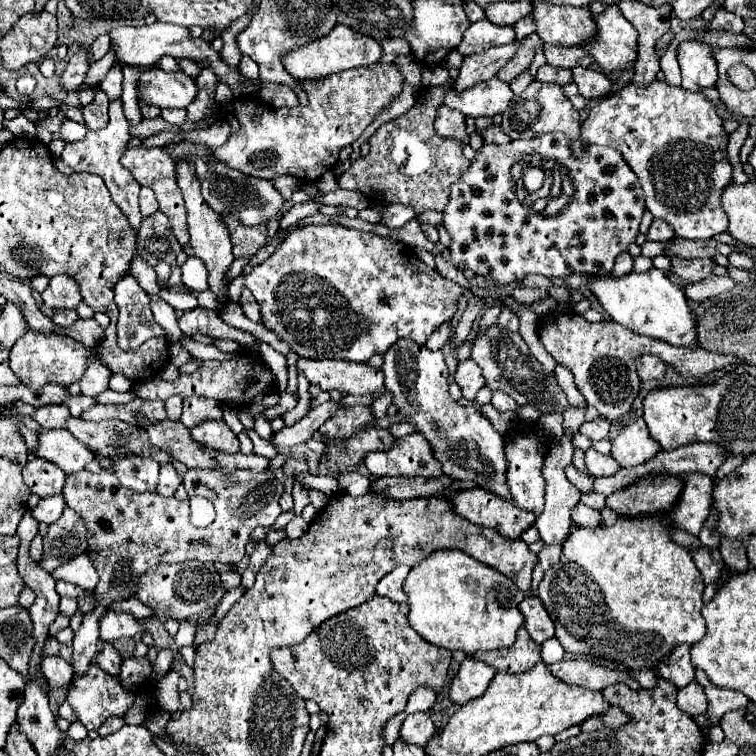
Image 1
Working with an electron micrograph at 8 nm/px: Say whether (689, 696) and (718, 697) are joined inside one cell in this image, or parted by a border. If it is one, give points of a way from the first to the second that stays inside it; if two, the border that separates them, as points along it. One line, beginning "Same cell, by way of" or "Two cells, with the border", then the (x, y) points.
Two cells, with the border (695, 681), (701, 684), (701, 686), (703, 686), (704, 688), (708, 700), (708, 708), (706, 713)

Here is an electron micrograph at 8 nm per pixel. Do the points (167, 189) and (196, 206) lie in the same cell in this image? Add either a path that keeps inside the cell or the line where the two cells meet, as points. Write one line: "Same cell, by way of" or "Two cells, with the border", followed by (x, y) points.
Two cells, with the border (176, 162), (177, 184), (180, 188), (180, 191), (182, 191), (183, 193), (184, 207), (187, 211), (187, 224), (188, 235), (190, 236), (190, 246)

